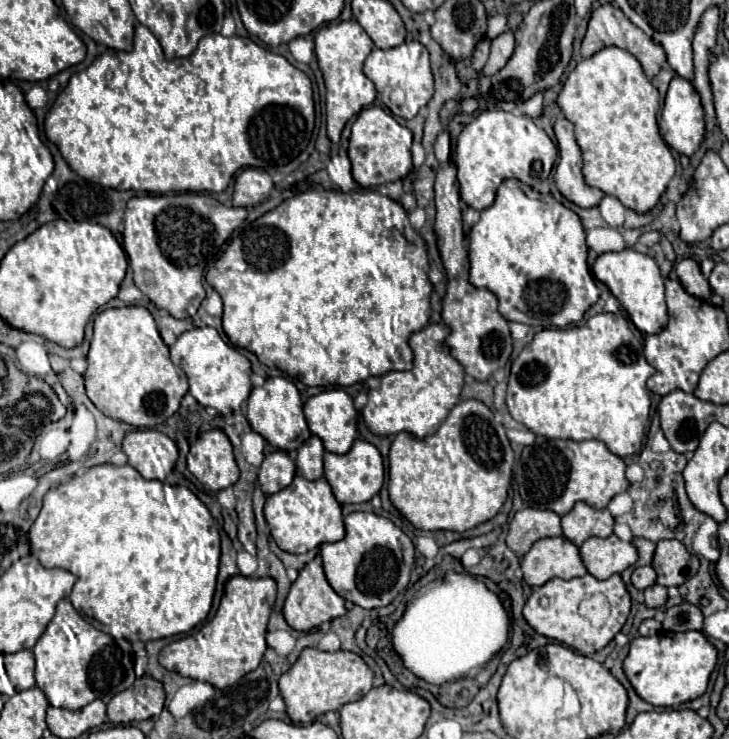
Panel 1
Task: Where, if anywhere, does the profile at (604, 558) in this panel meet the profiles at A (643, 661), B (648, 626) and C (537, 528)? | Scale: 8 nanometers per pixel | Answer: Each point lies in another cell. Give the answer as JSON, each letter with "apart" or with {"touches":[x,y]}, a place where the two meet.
{"A":"apart","B":"apart","C":"apart"}

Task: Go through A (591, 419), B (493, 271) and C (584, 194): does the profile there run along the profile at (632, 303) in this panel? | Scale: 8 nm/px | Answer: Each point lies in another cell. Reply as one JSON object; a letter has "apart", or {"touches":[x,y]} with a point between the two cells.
{"A":{"touches":[632,322]},"B":{"touches":[593,276]},"C":"apart"}

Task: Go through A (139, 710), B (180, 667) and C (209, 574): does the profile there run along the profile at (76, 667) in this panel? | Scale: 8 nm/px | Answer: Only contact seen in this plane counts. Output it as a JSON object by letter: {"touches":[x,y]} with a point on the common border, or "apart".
{"A":{"touches":[121,691]},"B":"apart","C":{"touches":[94,626]}}

